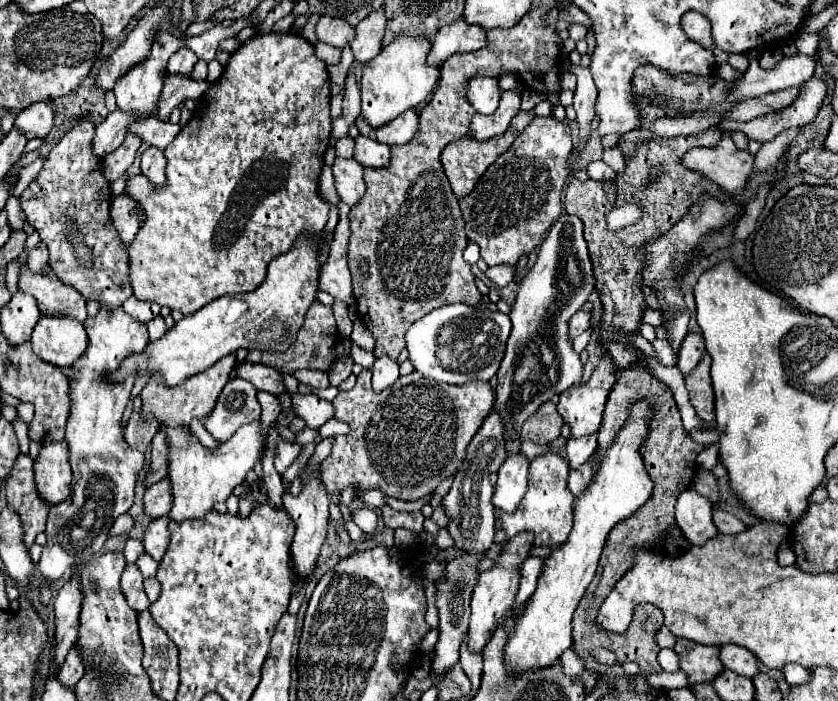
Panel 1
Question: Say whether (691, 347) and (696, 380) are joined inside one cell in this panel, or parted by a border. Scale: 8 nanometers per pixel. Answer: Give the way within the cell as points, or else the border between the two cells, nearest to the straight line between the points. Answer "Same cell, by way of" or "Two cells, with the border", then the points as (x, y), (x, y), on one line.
Two cells, with the border (685, 377), (686, 374), (689, 374), (698, 365), (698, 362), (700, 362), (700, 358), (702, 358), (702, 356), (705, 353), (707, 353)

